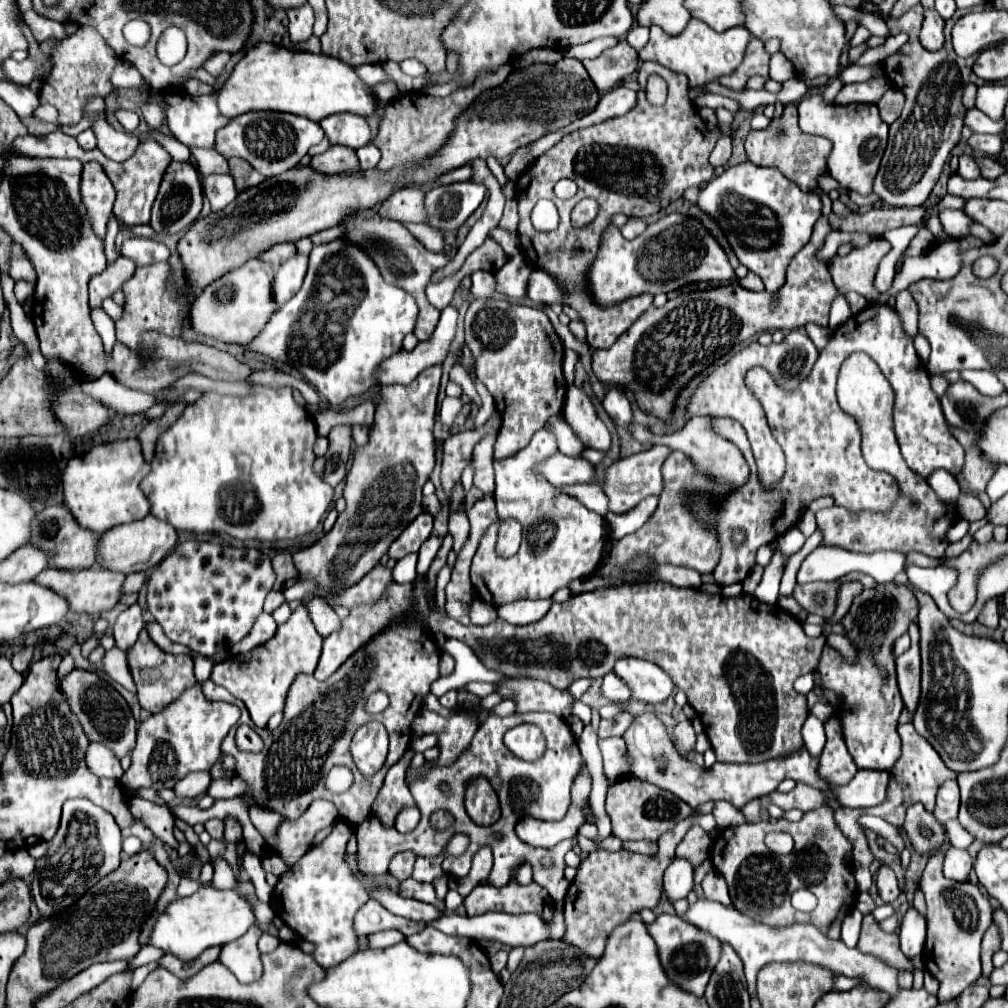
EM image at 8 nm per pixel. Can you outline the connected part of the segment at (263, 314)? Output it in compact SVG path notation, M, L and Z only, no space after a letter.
M247 260L237 270L211 282L191 306L191 328L207 338L215 338L229 344L253 342L269 322L273 310L273 266L263 260Z

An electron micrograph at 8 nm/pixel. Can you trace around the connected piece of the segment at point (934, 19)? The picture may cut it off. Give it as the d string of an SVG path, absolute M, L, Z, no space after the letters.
M925 10L925 20L923 20L921 34L919 34L921 44L927 50L939 50L945 44L943 28L945 28L943 18L935 10Z

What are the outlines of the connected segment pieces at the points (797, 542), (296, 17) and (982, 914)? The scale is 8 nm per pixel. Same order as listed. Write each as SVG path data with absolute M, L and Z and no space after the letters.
M793 528L793 530L789 530L787 534L783 534L783 536L777 540L777 548L779 548L781 552L789 552L789 550L801 550L803 542L805 542L803 532L801 532L799 528Z
M303 4L299 8L287 10L289 16L289 34L293 42L307 40L313 32L313 8L309 4Z
M937 850L929 856L919 884L927 904L927 944L921 958L925 968L939 980L939 1002L949 1002L981 976L981 938L991 924L993 908L975 884L953 882L943 876L943 854L943 850Z

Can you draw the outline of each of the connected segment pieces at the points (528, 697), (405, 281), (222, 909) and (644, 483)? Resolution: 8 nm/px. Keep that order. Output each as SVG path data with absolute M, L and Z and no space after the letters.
M505 680L499 684L497 692L517 704L517 714L553 712L561 718L569 718L575 702L569 690L559 690L545 680Z
M361 212L355 216L349 216L343 224L347 226L347 234L345 238L357 242L359 246L365 246L365 250L369 250L369 256L377 262L377 268L381 270L383 278L387 282L393 282L395 286L401 286L405 290L409 290L409 294L413 294L417 298L419 304L419 318L417 318L417 326L415 326L415 336L419 340L429 338L429 334L433 334L437 320L439 320L439 310L433 308L429 304L429 300L425 298L425 286L431 280L431 276L441 270L443 266L449 264L449 254L435 254L425 250L409 232L405 226L401 226L395 220L387 220L387 218L379 218L377 214L365 216L371 212Z
M209 862L203 864L201 870L201 886L193 896L179 898L169 904L169 908L159 916L153 934L151 934L151 946L163 948L167 954L175 954L183 960L195 960L205 948L209 946L223 946L227 942L233 942L235 938L243 936L255 922L253 906L251 902L237 890L215 890L209 886L213 868Z
M653 446L649 450L643 450L639 454L627 456L617 460L605 476L605 494L609 498L609 510L615 514L625 514L629 510L633 510L643 498L647 496L659 496L663 490L663 482L661 482L661 464L665 460L665 456L671 452L671 448L667 446Z

